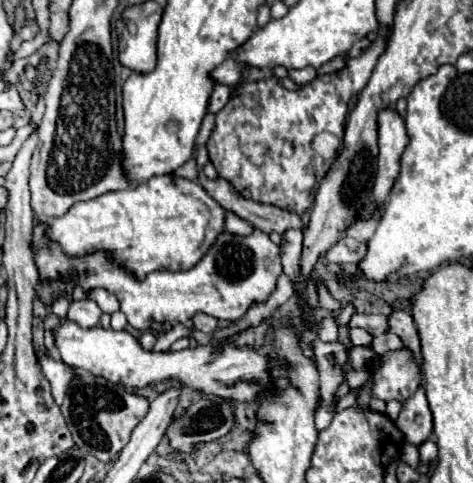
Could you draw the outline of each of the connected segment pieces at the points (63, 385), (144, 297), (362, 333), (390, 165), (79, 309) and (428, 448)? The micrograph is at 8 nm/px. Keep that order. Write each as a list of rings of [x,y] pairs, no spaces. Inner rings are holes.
[[[42,352],[38,356],[38,364],[40,364],[42,374],[48,378],[50,386],[52,386],[52,396],[54,396],[56,404],[62,404],[62,400],[70,388],[70,382],[76,378],[74,368],[70,368],[68,364],[64,364],[60,360],[50,358],[48,352]]]
[[[36,224],[32,246],[36,254],[36,266],[42,280],[62,278],[74,282],[84,290],[106,288],[116,294],[120,310],[126,314],[128,324],[140,332],[168,332],[178,322],[186,322],[196,312],[204,312],[218,320],[238,320],[254,302],[264,302],[276,288],[276,280],[282,274],[278,246],[266,232],[254,228],[250,236],[236,236],[222,232],[202,260],[186,272],[158,270],[148,274],[142,282],[132,278],[124,268],[114,264],[104,252],[94,252],[84,258],[68,258],[56,242],[44,236],[46,226]]]
[[[352,328],[350,330],[350,342],[354,346],[370,346],[372,344],[372,336],[362,328]]]
[[[382,108],[378,112],[378,170],[376,170],[376,182],[374,182],[374,196],[378,202],[378,212],[374,212],[374,218],[380,218],[384,198],[388,196],[390,188],[394,186],[398,172],[400,172],[400,156],[408,144],[408,134],[404,120],[394,108]]]
[[[84,298],[80,302],[70,304],[70,310],[68,310],[66,318],[80,324],[82,328],[92,328],[92,326],[98,324],[100,314],[102,314],[102,310],[98,308],[98,304],[94,300],[90,300],[90,298]]]
[[[426,440],[424,444],[420,444],[420,460],[424,464],[434,462],[436,460],[436,454],[438,454],[438,450],[436,450],[436,444],[432,440]]]

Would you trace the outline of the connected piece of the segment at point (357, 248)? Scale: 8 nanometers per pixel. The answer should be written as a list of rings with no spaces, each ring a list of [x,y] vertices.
[[[342,236],[326,254],[324,260],[326,262],[334,262],[334,264],[358,264],[366,254],[366,244],[350,238],[350,236]]]

